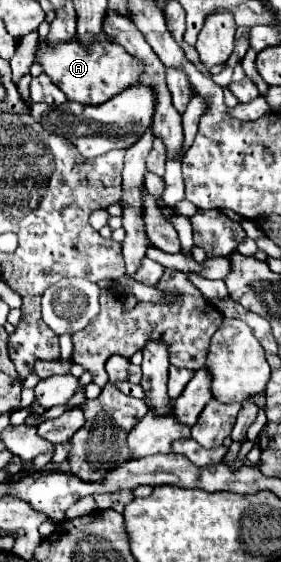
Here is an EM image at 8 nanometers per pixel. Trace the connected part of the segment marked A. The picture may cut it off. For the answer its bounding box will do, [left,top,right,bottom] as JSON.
[37,34,143,104]

